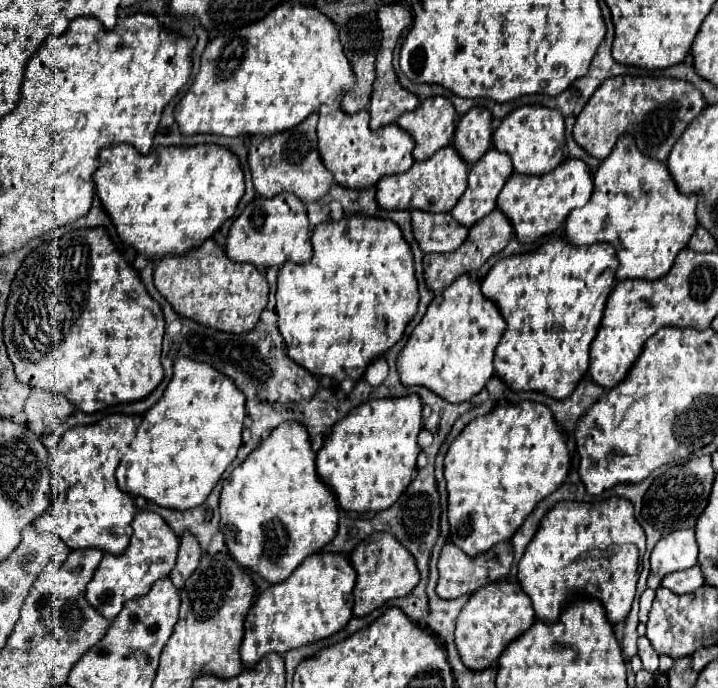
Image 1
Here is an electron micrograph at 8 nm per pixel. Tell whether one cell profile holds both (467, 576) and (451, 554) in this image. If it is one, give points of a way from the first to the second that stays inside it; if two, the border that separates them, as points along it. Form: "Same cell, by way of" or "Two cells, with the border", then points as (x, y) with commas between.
Same cell, by way of (460, 565)

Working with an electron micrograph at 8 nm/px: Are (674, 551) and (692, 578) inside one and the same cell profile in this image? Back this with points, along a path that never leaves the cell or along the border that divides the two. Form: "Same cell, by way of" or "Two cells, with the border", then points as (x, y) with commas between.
Two cells, with the border (662, 578), (664, 578), (664, 576), (667, 576), (668, 574), (671, 574), (672, 572), (687, 570), (688, 568), (691, 568), (692, 566), (698, 564)

